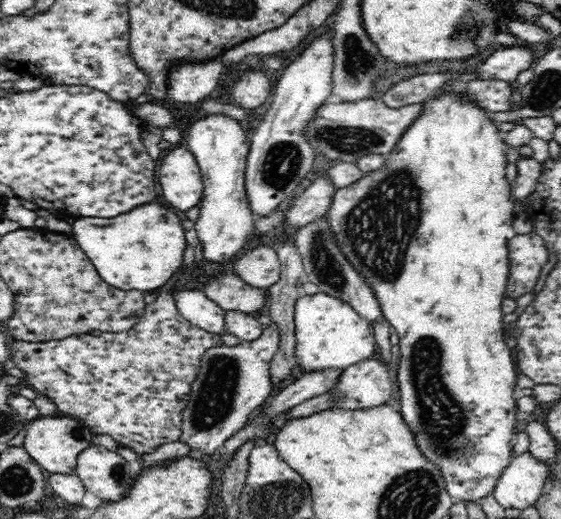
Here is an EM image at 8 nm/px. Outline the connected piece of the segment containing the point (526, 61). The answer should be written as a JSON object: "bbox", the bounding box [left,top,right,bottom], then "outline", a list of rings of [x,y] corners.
{"bbox":[476,44,534,84],"outline":[[[521,44],[517,47],[498,48],[476,72],[476,79],[504,80],[515,84],[519,73],[534,65],[533,56],[533,52]]]}

